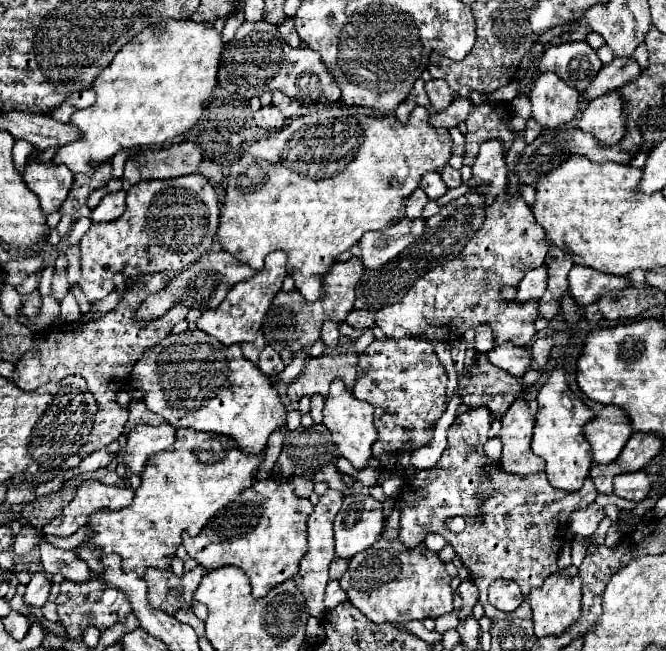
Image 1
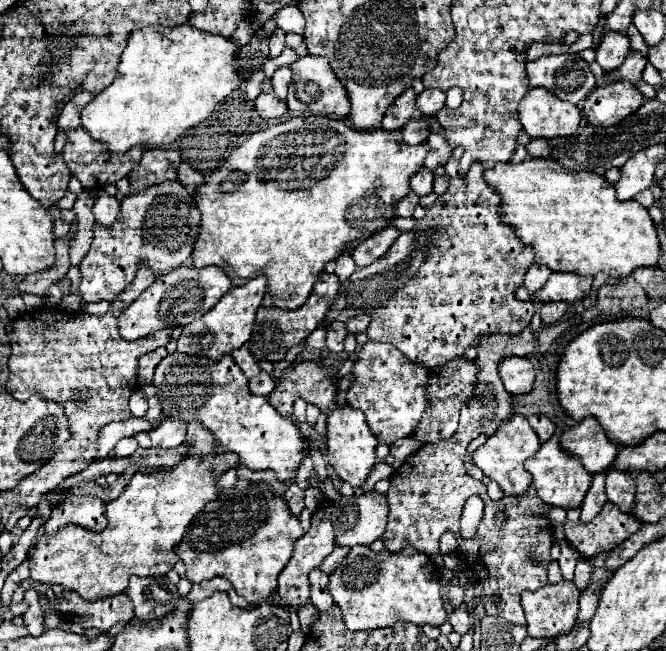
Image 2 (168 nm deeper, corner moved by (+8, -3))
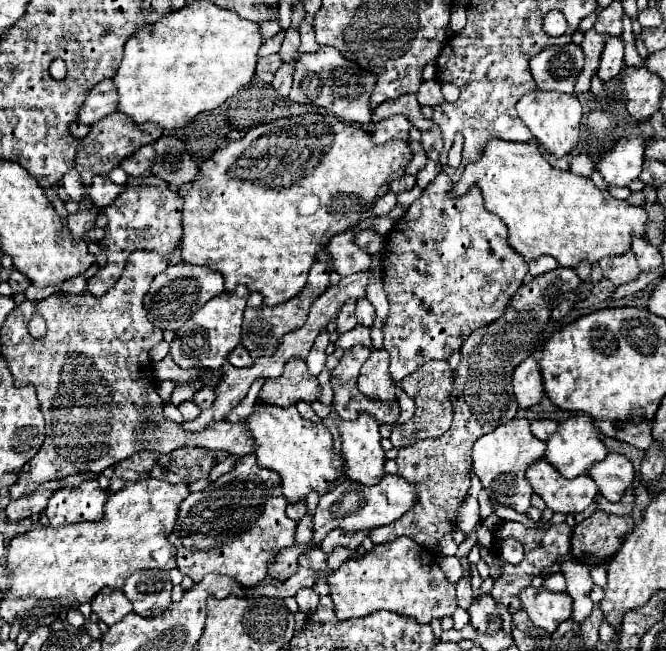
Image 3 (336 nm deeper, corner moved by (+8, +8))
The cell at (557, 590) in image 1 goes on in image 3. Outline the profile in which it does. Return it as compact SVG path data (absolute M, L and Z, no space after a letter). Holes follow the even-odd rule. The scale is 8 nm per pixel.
M530 585L520 591L520 601L532 623L548 633L554 633L556 627L572 615L572 597L568 597L566 591L554 593L544 587Z

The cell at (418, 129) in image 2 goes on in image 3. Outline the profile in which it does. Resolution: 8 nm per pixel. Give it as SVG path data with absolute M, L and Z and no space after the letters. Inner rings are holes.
M388 117L384 121L376 121L372 127L370 127L370 133L374 137L374 143L380 145L380 143L386 143L386 141L392 141L392 139L402 139L402 141L408 141L410 139L410 121L406 117Z

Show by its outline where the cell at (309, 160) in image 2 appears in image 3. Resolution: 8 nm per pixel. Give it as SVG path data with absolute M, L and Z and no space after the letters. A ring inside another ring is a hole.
M332 113L284 117L250 127L246 133L232 129L220 139L218 147L220 149L206 153L202 145L202 151L194 159L198 165L198 179L178 189L184 197L182 261L206 265L222 273L228 291L234 291L234 287L242 283L250 291L262 293L266 305L278 305L296 297L306 285L316 253L324 251L334 235L354 227L376 199L388 191L390 181L404 175L412 159L412 149L406 141L394 139L376 145L368 131L344 123Z

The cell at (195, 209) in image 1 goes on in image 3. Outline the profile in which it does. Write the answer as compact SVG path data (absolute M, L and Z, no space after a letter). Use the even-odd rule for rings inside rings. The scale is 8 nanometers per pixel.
M168 185L126 187L126 191L120 193L120 197L112 203L112 207L104 209L108 225L98 245L104 249L108 263L100 267L98 273L86 281L86 289L98 297L104 295L108 289L112 289L114 283L120 279L130 253L136 249L146 249L158 255L172 257L174 251L180 247L182 237L182 205L184 199L180 197L180 193Z

